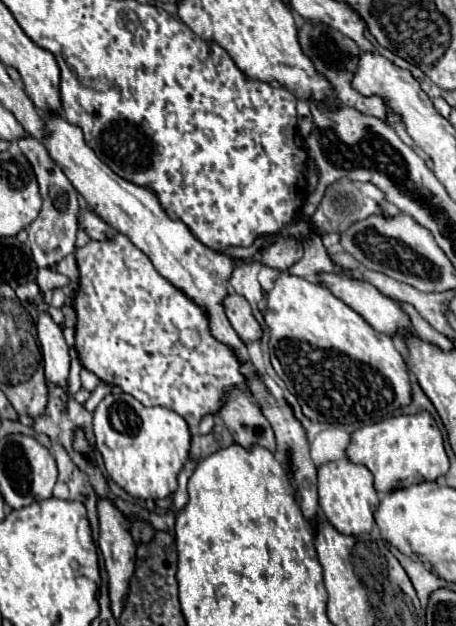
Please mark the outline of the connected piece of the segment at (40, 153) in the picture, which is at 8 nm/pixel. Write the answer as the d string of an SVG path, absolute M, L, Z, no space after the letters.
M33 137L19 139L17 145L33 165L33 171L37 175L37 183L41 189L41 197L43 197L43 209L39 217L29 225L29 247L35 263L39 267L49 269L75 251L75 235L79 229L79 211L81 211L77 201L77 191L69 183L69 179L63 175L63 171L53 163L53 159L49 159L49 153L45 151L39 139L33 139Z

